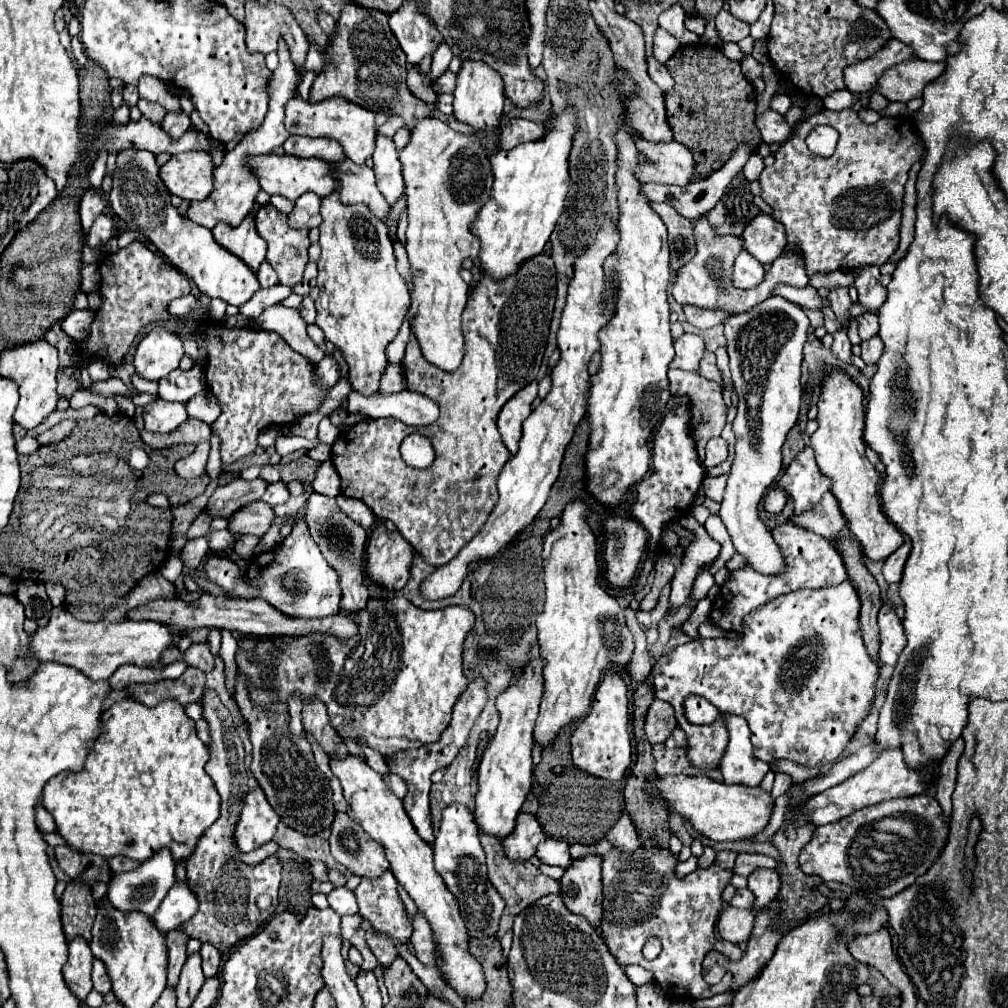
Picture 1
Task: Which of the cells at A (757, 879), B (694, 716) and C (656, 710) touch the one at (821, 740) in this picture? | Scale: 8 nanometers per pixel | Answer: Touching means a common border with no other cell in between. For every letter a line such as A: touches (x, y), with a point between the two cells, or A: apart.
A: apart
B: touches (707, 701)
C: touches (671, 707)

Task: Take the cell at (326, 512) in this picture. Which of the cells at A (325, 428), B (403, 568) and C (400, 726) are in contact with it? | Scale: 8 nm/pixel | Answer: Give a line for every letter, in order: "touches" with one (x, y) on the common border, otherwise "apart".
A: apart
B: touches (366, 555)
C: touches (361, 610)

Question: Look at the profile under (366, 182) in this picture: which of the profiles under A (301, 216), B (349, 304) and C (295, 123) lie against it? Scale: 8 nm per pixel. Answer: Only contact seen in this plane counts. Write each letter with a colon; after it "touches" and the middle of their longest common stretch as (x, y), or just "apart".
A: touches (309, 191)
B: touches (375, 217)
C: touches (353, 162)

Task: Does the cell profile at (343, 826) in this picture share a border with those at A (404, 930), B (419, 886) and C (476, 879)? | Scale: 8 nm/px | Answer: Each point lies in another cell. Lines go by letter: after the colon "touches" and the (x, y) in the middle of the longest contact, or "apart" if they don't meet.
A: touches (376, 877)
B: touches (371, 837)
C: apart

